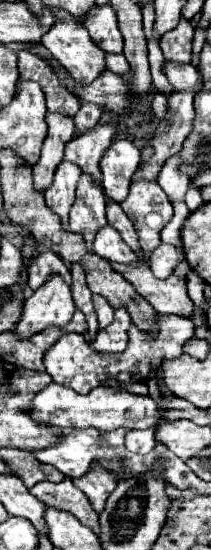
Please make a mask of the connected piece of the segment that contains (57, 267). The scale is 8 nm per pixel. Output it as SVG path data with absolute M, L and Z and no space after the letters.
M41 253L35 259L31 259L27 273L29 273L29 287L33 291L37 291L41 285L45 285L51 275L59 275L59 277L63 277L63 281L67 285L71 285L71 271L69 271L69 267L65 267L61 257L57 257L55 253Z

